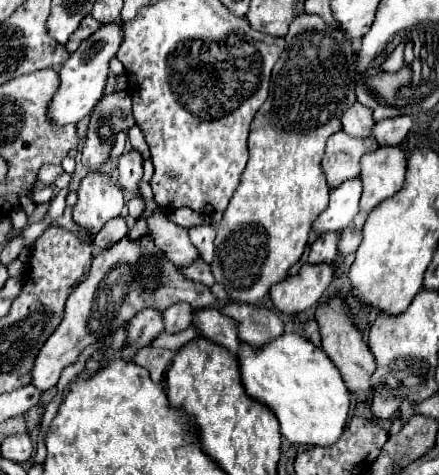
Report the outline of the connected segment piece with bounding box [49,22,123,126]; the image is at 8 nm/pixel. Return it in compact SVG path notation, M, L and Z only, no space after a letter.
M109 22L109 24L103 24L97 32L93 32L87 40L83 40L81 46L67 58L67 62L59 70L61 86L49 106L49 116L53 124L61 124L61 126L77 124L83 116L87 116L95 108L95 104L105 94L109 62L117 54L117 48L121 42L123 42L123 28L115 22Z

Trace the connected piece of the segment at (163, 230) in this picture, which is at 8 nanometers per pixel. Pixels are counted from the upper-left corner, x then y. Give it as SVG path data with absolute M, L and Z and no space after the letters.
M155 212L149 218L149 234L173 264L189 266L199 260L199 250L191 244L187 228L171 222L163 212Z

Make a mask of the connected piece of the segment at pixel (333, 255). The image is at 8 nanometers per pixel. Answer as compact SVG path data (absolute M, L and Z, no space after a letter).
M323 232L317 236L317 240L309 246L309 262L335 262L339 256L339 240L341 232Z

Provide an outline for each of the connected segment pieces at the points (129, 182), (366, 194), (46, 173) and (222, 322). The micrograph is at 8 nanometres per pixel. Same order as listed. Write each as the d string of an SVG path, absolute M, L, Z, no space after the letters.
M131 150L119 158L119 186L127 186L127 192L139 192L143 176L143 158L137 150Z
M379 146L361 158L361 182L363 196L359 212L353 220L355 228L361 230L369 212L385 198L397 194L407 174L407 156L401 146Z
M44 164L39 170L38 181L45 186L54 184L56 178L64 172L61 165Z
M203 308L193 314L193 324L199 328L201 336L225 346L229 352L241 350L241 338L239 338L239 324L237 320L229 320L229 316L221 314L215 308Z

